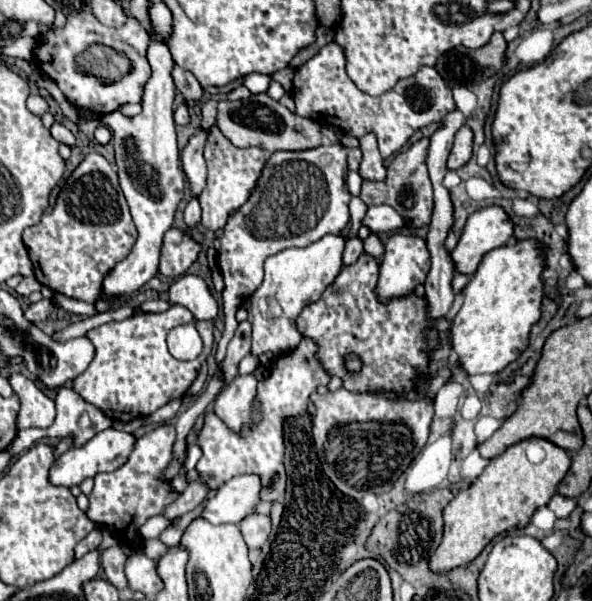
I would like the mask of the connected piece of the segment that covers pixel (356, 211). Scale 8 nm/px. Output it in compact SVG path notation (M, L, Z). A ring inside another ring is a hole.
M352 197L352 201L350 201L351 228L345 237L345 241L357 236L360 228L360 221L362 221L362 217L366 215L366 209L368 209L368 205L366 205L360 197Z

